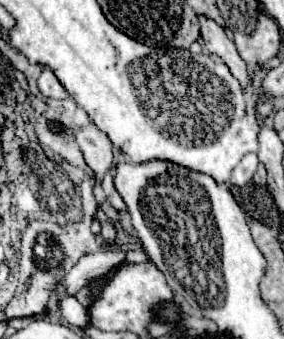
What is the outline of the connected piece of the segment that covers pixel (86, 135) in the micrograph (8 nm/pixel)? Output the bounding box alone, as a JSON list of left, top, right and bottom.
[76,123,112,183]

